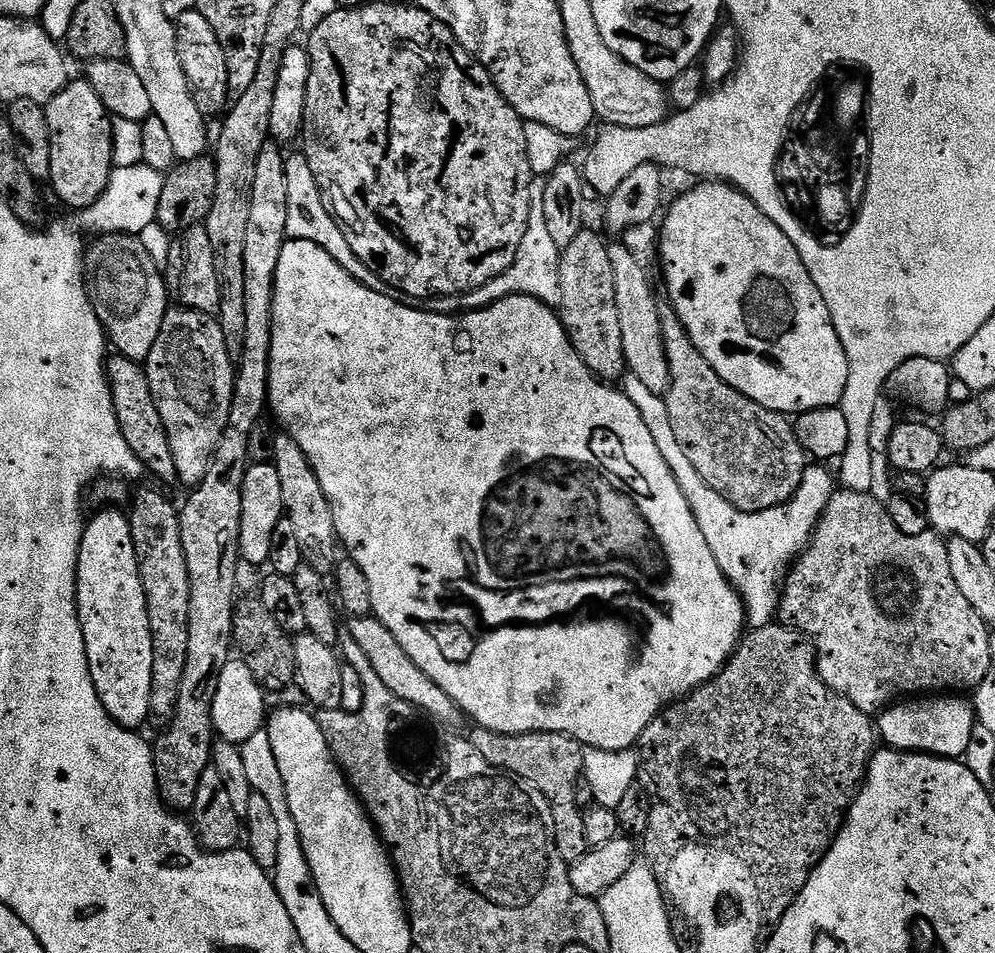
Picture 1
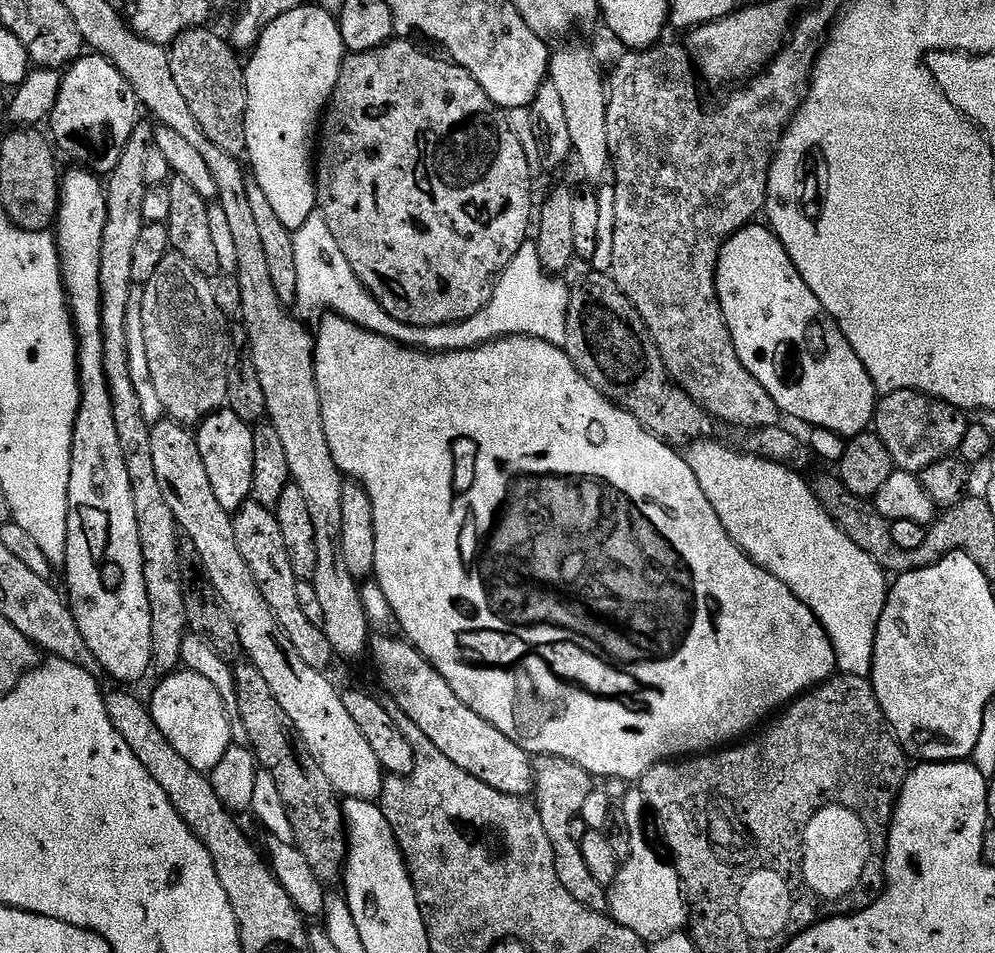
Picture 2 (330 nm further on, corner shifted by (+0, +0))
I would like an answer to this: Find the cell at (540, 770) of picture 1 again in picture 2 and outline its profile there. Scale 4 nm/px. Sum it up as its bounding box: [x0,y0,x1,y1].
[532,756,608,912]

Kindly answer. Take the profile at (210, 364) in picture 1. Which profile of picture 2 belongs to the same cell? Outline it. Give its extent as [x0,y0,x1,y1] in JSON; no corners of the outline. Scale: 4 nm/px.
[142,251,228,426]

